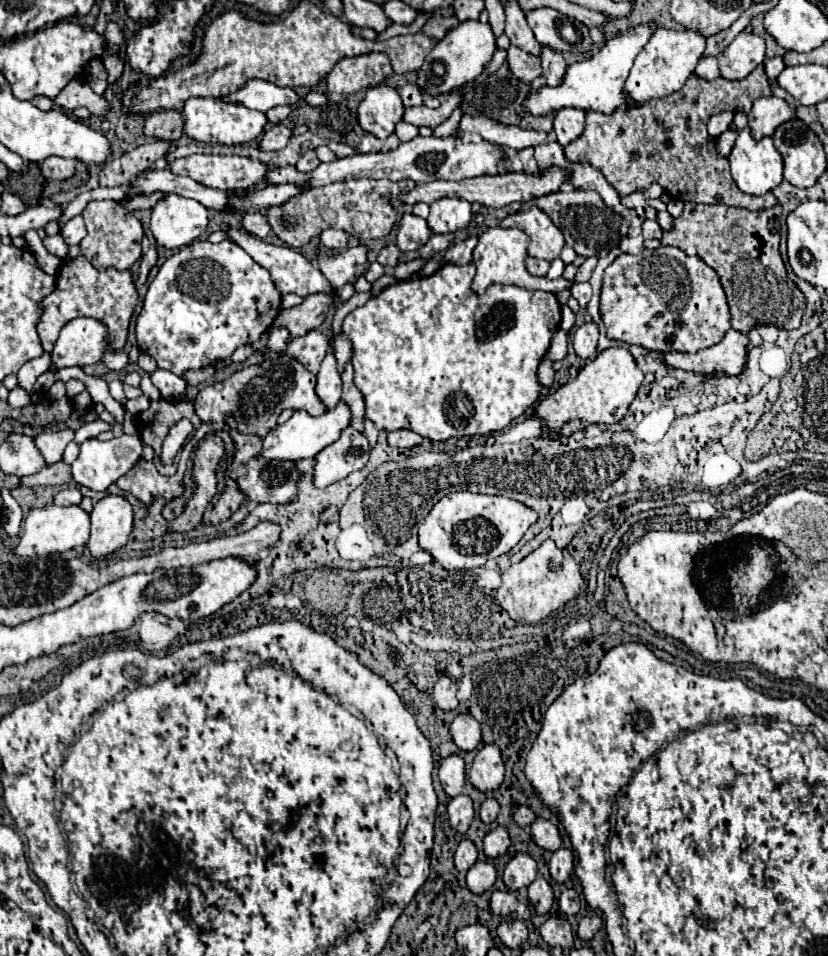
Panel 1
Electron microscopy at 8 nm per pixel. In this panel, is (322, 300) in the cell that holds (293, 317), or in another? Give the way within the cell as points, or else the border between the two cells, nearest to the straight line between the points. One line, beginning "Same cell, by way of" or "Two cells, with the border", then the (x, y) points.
Same cell, by way of (304, 310)

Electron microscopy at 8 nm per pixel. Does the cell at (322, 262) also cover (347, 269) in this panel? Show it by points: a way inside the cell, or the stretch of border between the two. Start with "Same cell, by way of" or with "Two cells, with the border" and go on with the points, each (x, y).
Same cell, by way of (336, 265)

